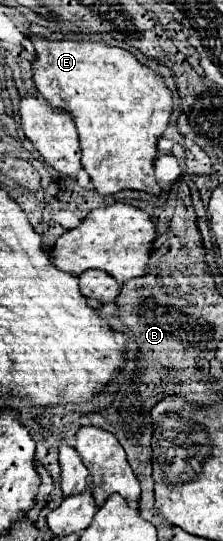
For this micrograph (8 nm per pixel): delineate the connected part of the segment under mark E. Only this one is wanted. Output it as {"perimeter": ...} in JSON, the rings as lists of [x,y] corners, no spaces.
{"perimeter":[[[33,37],[33,45],[37,49],[33,81],[53,109],[63,109],[73,117],[83,151],[81,163],[89,173],[97,193],[115,195],[123,189],[135,189],[149,195],[161,195],[161,187],[155,181],[153,159],[157,155],[157,139],[165,131],[173,109],[173,97],[163,79],[157,77],[149,67],[143,67],[129,51],[119,47],[85,41],[47,41],[41,37]]]}

